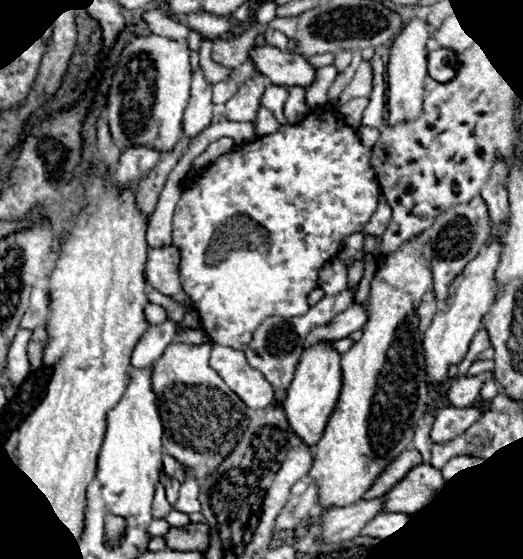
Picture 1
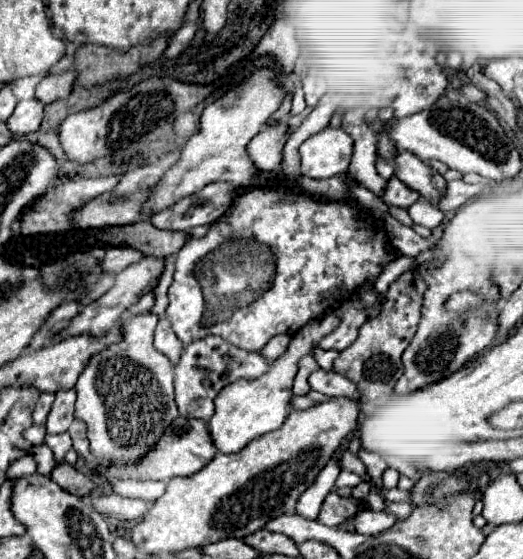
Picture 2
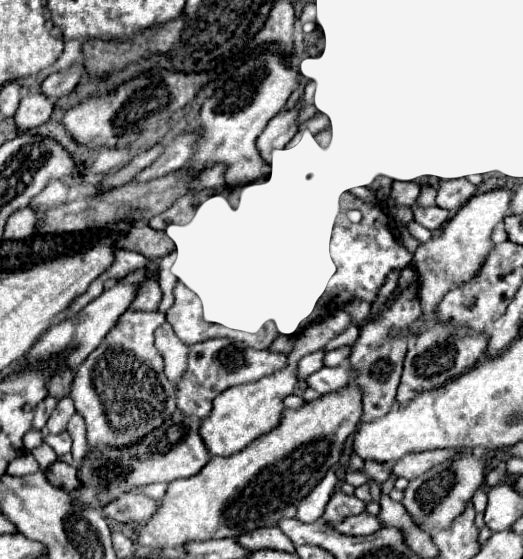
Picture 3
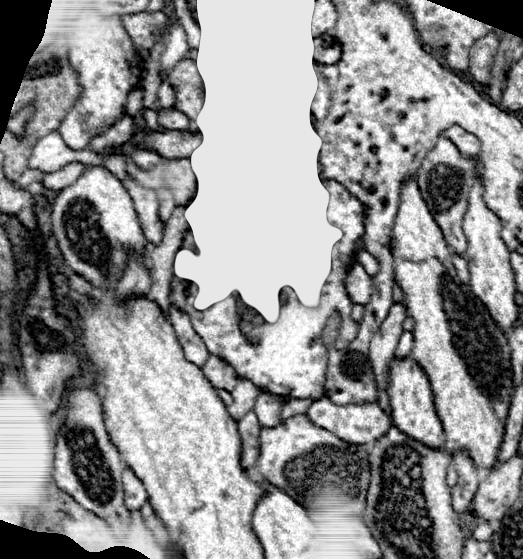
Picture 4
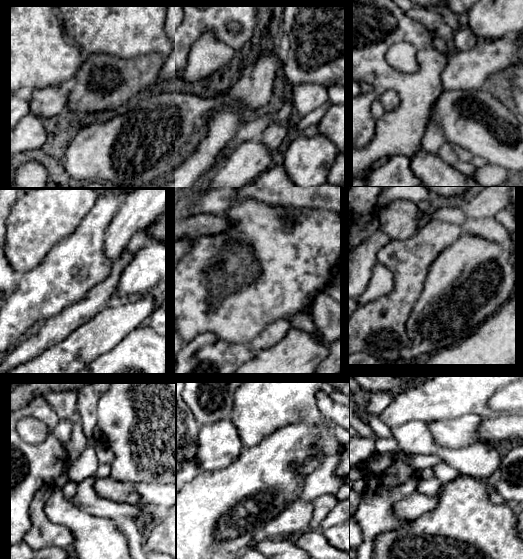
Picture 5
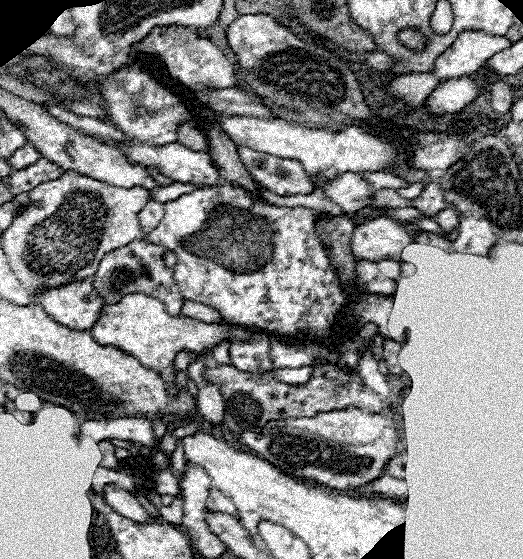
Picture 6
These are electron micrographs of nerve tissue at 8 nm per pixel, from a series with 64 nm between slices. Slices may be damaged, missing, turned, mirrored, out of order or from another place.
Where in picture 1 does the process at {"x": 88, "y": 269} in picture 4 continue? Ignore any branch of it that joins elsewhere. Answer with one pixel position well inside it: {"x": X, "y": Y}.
{"x": 151, "y": 91}

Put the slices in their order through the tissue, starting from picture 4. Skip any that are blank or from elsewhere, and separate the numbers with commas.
4, 1, 3, 2, 6, 5

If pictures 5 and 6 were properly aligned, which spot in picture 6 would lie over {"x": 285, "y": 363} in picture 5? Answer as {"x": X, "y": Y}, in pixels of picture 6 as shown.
{"x": 184, "y": 335}

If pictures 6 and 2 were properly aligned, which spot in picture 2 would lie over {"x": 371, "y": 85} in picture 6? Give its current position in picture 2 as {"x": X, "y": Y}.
{"x": 185, "y": 77}

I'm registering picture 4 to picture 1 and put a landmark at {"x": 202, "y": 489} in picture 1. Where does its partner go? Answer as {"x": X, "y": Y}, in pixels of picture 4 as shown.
{"x": 371, "y": 535}

